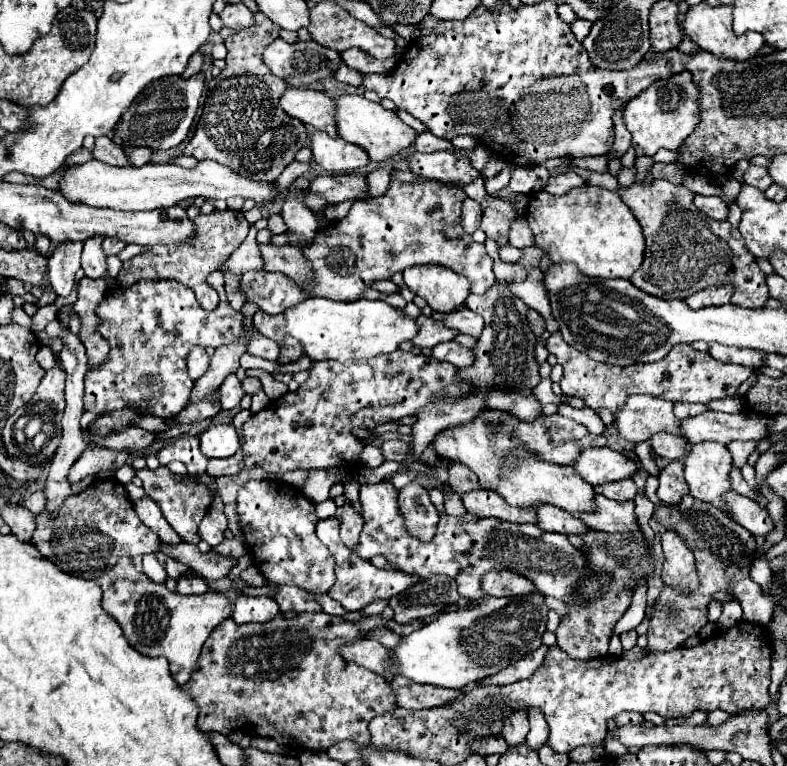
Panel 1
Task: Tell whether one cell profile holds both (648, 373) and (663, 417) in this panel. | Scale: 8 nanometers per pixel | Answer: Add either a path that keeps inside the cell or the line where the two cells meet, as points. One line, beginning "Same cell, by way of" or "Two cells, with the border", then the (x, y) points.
Two cells, with the border (615, 416), (632, 395), (651, 395), (655, 398), (662, 398), (674, 403)

